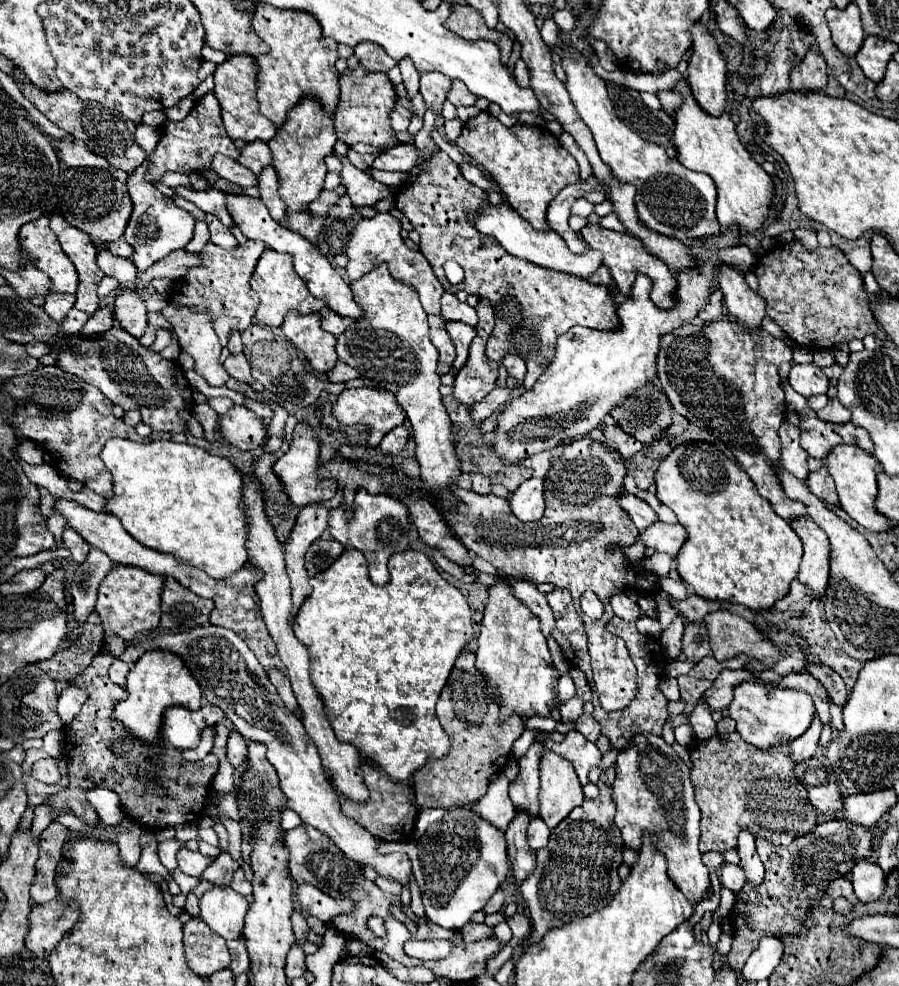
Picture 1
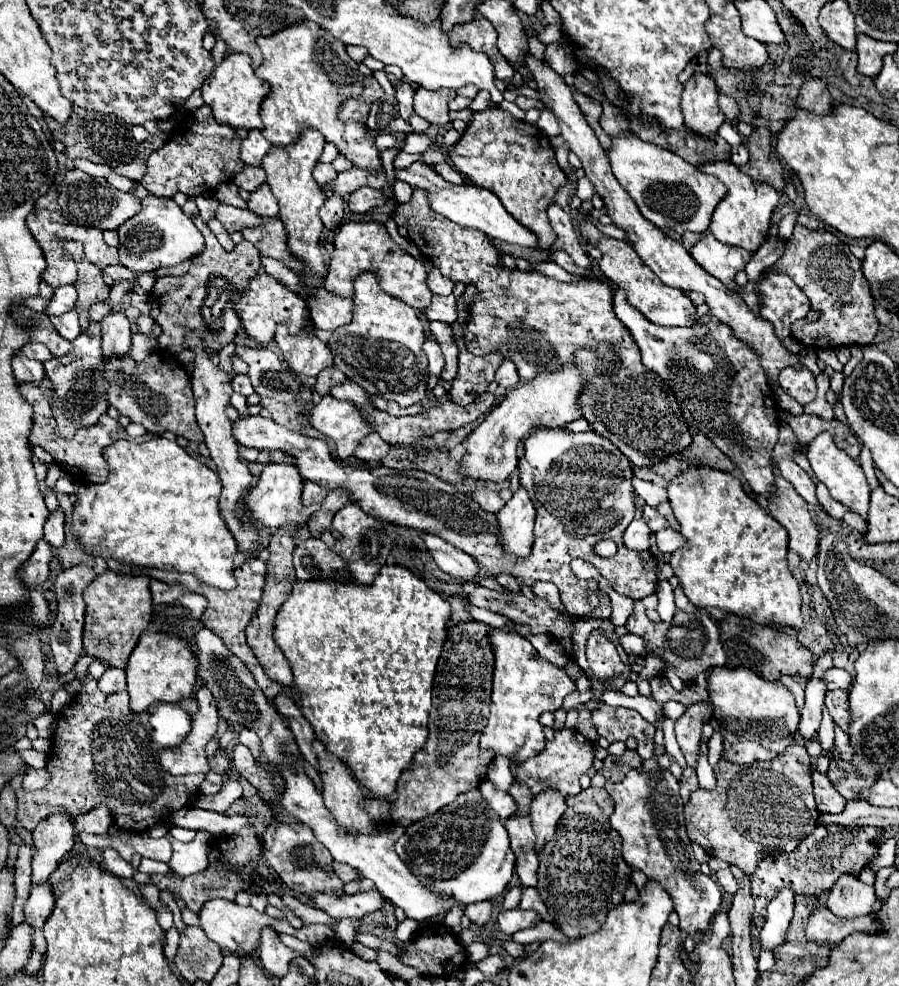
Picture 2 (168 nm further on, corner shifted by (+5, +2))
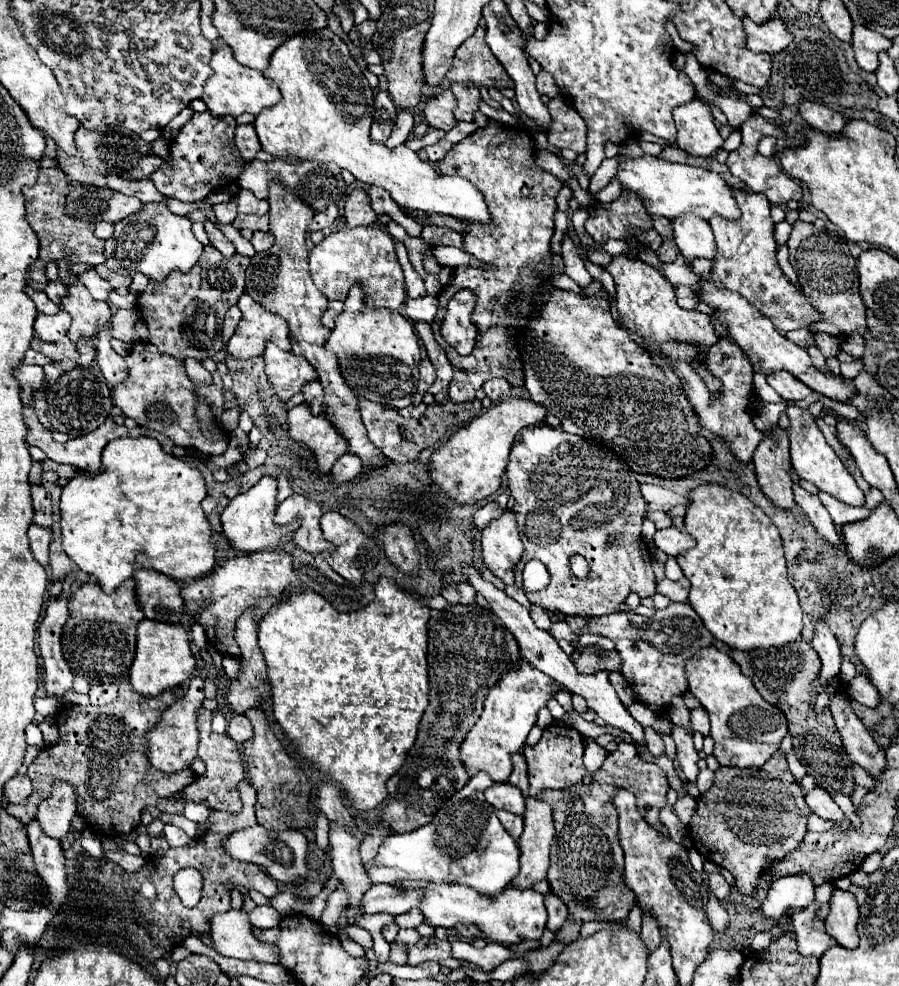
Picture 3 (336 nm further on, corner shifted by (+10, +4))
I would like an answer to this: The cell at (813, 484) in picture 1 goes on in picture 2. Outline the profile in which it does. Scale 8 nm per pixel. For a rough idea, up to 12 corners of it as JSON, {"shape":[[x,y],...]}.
{"shape":[[817,484],[817,498],[829,516],[841,520],[847,506],[831,498],[825,484]]}

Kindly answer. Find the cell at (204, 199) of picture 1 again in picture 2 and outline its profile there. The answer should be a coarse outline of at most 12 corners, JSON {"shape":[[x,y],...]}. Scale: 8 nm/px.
{"shape":[[219,204],[215,218],[229,234],[257,228],[263,220],[251,210]]}

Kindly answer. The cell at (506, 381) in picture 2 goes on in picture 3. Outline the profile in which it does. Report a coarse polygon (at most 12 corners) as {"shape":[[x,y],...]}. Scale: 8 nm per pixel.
{"shape":[[490,378],[484,382],[486,396],[498,402],[510,390],[504,378]]}

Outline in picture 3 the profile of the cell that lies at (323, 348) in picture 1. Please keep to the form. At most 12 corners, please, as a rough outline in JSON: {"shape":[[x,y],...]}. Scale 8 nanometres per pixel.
{"shape":[[266,344],[268,380],[290,400],[318,378],[304,356]]}

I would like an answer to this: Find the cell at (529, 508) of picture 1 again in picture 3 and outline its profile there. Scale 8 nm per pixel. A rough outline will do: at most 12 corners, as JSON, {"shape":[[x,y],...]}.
{"shape":[[516,514],[482,530],[484,564],[504,584],[514,584],[522,556]]}

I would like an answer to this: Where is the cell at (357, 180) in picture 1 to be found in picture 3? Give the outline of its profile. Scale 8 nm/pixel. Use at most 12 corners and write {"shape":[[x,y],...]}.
{"shape":[[354,188],[344,204],[350,228],[376,222],[376,212],[362,188]]}

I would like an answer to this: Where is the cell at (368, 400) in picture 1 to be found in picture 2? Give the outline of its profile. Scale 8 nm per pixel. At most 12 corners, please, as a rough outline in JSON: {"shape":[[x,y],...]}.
{"shape":[[323,396],[311,426],[345,460],[371,434],[349,402]]}

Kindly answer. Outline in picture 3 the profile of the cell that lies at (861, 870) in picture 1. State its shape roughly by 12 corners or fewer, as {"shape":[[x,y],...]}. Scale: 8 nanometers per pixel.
{"shape":[[834,888],[826,932],[844,948],[858,946],[860,906]]}

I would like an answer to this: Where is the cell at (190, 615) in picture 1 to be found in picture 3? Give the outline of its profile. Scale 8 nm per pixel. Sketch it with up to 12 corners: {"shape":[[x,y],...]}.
{"shape":[[154,570],[134,578],[148,620],[180,624],[178,584]]}

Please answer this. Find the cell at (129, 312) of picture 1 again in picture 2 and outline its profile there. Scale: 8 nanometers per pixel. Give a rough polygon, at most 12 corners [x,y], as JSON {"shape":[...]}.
{"shape":[[123,312],[101,320],[105,358],[127,356],[131,330]]}

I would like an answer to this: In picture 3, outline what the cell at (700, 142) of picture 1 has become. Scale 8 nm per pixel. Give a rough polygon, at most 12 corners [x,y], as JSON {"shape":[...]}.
{"shape":[[732,188],[742,216],[712,218],[712,282],[784,336],[820,320],[776,260],[764,194]]}

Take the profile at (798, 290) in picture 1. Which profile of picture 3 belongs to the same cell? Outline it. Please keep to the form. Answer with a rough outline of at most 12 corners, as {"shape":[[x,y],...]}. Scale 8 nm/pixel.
{"shape":[[794,222],[790,264],[822,320],[866,336],[866,306],[846,240]]}

